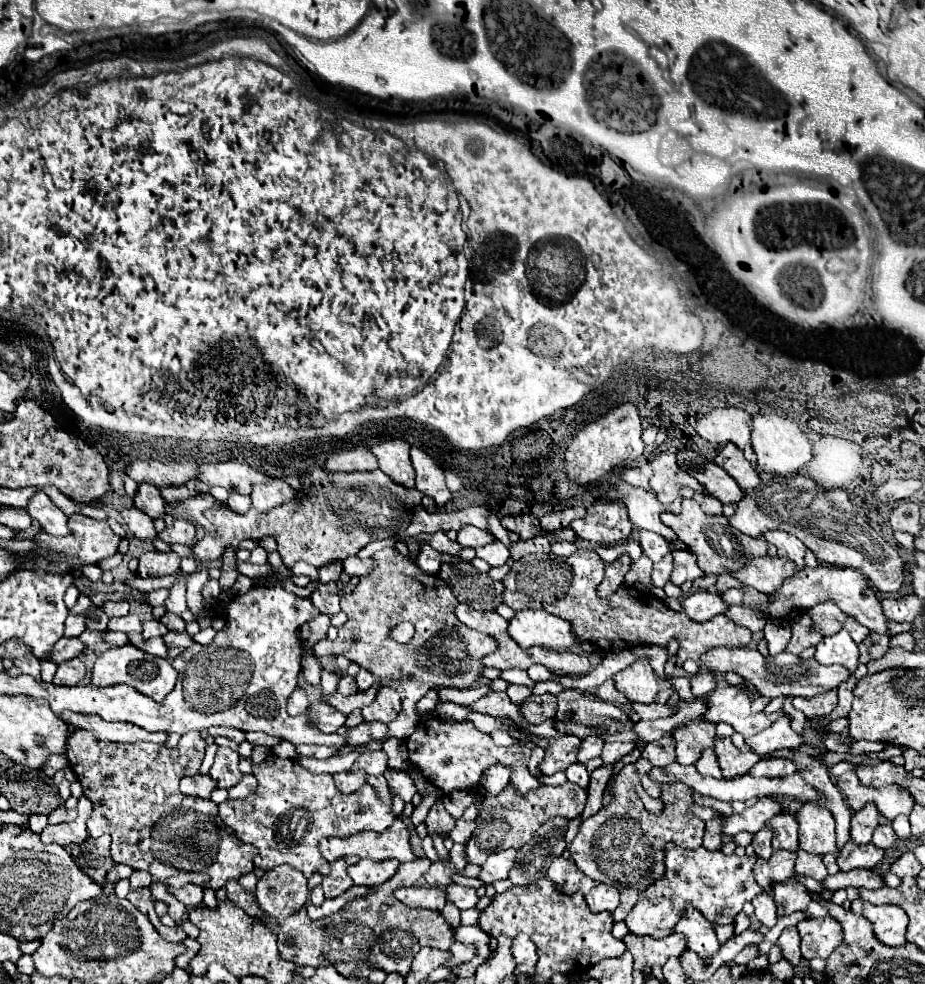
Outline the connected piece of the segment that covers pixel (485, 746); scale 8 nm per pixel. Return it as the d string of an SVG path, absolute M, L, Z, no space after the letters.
M424 718L424 726L418 726L416 732L408 738L408 754L410 762L420 766L422 774L438 786L444 794L454 790L478 790L482 772L492 764L506 764L512 768L510 784L526 794L532 788L538 788L540 782L528 772L530 748L522 744L514 744L508 748L500 748L492 742L492 738L474 728L472 722L442 722L438 718Z

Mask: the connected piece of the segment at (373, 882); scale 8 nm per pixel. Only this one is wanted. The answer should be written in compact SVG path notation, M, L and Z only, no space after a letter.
M360 860L358 864L348 868L348 876L354 880L354 884L362 886L378 886L388 882L396 870L398 870L400 862L394 860L386 860L386 862L370 862L370 860Z

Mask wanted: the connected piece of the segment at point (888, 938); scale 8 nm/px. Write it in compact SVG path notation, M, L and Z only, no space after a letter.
M854 900L852 902L852 912L854 914L862 914L864 918L868 918L874 926L874 934L880 936L880 940L888 946L902 946L906 944L906 926L908 926L908 918L906 912L894 904L882 904L882 906L874 906L866 900Z

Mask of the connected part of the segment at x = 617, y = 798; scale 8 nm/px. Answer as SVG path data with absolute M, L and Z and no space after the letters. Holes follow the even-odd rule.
M646 758L626 764L612 780L614 798L610 806L602 808L586 822L582 822L580 832L568 846L572 860L586 876L600 878L600 882L612 884L620 890L620 906L612 912L614 920L624 920L624 916L634 908L642 890L664 874L664 856L668 842L691 850L702 846L704 822L690 814L690 804L694 804L692 790L688 786L682 786L682 782L662 786L660 800L664 800L666 808L660 816L644 810L644 804L636 796L634 786L642 780L642 776L648 774L650 768L652 766L650 762L646 762ZM630 814L642 816L632 818Z

